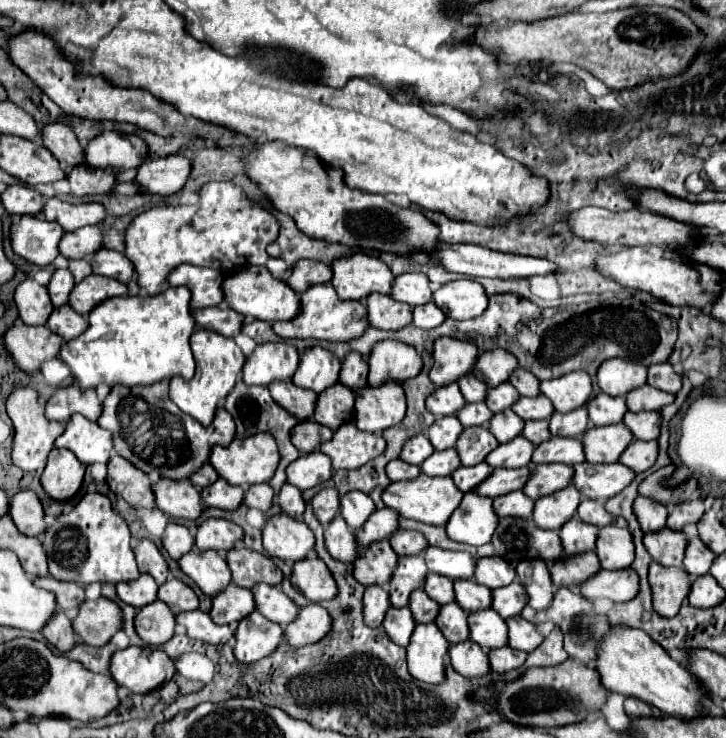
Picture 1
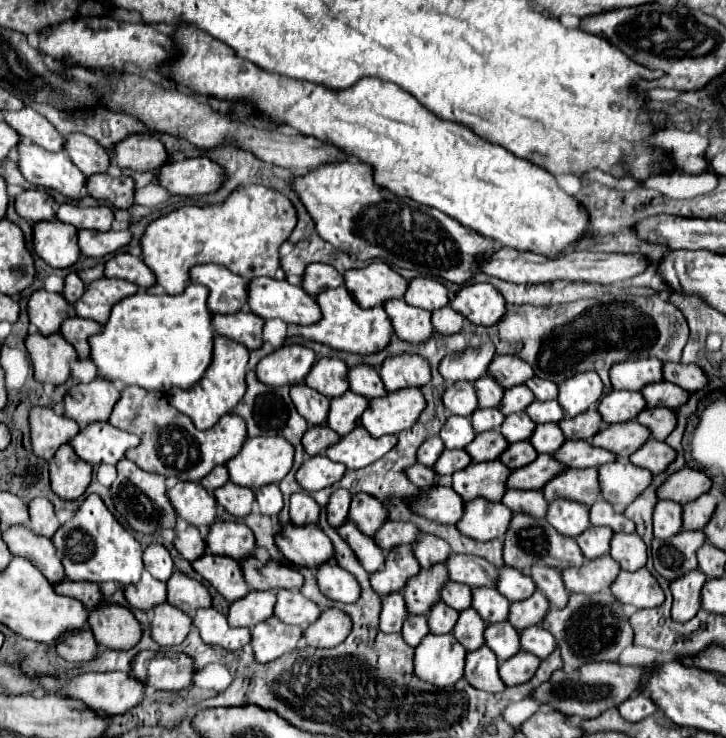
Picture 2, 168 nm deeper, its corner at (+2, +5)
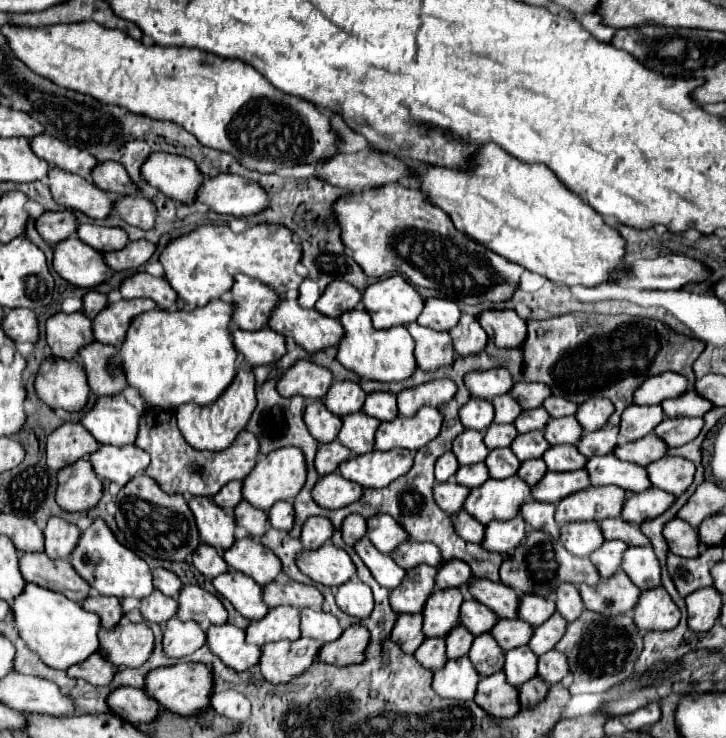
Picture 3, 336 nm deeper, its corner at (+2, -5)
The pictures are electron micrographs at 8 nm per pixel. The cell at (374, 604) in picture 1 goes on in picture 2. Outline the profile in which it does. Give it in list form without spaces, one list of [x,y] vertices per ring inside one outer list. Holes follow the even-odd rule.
[[[391,594],[389,598],[383,598],[383,610],[381,610],[383,632],[401,632],[401,626],[407,616],[409,612],[407,612],[403,594]]]

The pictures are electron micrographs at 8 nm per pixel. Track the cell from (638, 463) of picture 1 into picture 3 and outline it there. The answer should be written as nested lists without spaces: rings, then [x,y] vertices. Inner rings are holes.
[[[663,456],[663,460],[655,460],[645,466],[649,472],[649,480],[653,486],[679,496],[693,482],[695,466],[679,456]]]

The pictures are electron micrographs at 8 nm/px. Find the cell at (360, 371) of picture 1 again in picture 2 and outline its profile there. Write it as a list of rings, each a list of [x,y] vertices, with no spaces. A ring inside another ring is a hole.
[[[355,366],[349,372],[349,384],[355,394],[365,396],[367,400],[375,400],[381,396],[387,396],[387,390],[383,386],[383,380],[379,372],[371,366]]]

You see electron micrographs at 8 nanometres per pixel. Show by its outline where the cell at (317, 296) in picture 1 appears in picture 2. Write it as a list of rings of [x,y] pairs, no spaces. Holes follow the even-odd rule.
[[[337,288],[337,290],[327,290],[321,292],[317,298],[317,304],[321,306],[323,320],[313,324],[313,326],[289,326],[289,336],[305,336],[307,340],[321,342],[333,350],[343,350],[343,352],[353,352],[353,354],[375,354],[381,352],[389,346],[391,336],[393,336],[393,324],[385,312],[383,306],[377,306],[373,310],[365,310],[357,306],[353,296],[347,292],[347,288]]]

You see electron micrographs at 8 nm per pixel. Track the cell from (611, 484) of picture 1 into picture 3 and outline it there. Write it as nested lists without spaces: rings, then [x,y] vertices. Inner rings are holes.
[[[649,488],[649,492],[627,492],[625,496],[625,508],[621,510],[623,520],[627,520],[633,526],[639,526],[641,522],[663,514],[671,504],[675,496],[661,490],[661,488]]]

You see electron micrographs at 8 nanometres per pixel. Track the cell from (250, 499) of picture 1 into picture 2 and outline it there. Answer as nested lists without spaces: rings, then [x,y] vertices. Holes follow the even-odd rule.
[[[277,484],[273,486],[265,486],[265,490],[259,490],[257,492],[257,504],[259,504],[259,510],[267,516],[277,516],[283,508],[283,494],[279,490]]]

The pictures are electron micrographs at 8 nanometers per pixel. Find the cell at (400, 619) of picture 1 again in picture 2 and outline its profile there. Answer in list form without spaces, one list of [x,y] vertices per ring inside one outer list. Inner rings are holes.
[[[409,614],[409,618],[405,620],[405,626],[403,626],[403,638],[409,646],[419,646],[421,640],[429,634],[429,624],[427,624],[427,618],[421,618],[421,616],[413,616]]]

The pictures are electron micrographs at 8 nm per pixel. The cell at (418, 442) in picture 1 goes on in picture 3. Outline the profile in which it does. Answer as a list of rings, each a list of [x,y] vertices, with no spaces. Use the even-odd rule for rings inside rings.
[[[445,452],[443,456],[437,458],[437,464],[435,464],[435,480],[437,482],[447,482],[459,468],[459,462],[455,458],[453,452]]]

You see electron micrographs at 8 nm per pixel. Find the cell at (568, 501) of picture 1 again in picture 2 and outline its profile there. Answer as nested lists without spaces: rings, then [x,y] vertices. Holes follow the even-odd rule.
[[[551,502],[549,504],[549,514],[547,514],[547,522],[563,536],[569,538],[577,538],[579,534],[583,534],[591,522],[589,522],[589,508],[581,506],[577,502]]]

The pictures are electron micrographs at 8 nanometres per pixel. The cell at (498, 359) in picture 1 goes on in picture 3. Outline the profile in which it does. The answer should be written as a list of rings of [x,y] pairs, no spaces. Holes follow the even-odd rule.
[[[515,382],[509,396],[513,396],[523,410],[531,410],[543,404],[543,400],[551,394],[549,386],[545,384],[525,384],[525,382]]]

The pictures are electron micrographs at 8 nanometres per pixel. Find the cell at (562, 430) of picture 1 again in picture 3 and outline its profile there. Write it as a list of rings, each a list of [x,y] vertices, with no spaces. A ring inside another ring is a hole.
[[[599,428],[597,432],[583,432],[581,440],[577,442],[577,448],[583,456],[595,456],[595,454],[609,454],[617,444],[617,428]]]

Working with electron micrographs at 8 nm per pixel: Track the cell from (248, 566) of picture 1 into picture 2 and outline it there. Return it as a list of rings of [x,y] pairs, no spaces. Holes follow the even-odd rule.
[[[253,556],[241,562],[241,566],[243,566],[245,582],[251,586],[251,590],[283,590],[283,588],[299,590],[305,582],[303,574],[293,570],[285,562],[275,562],[275,560],[261,562]]]

